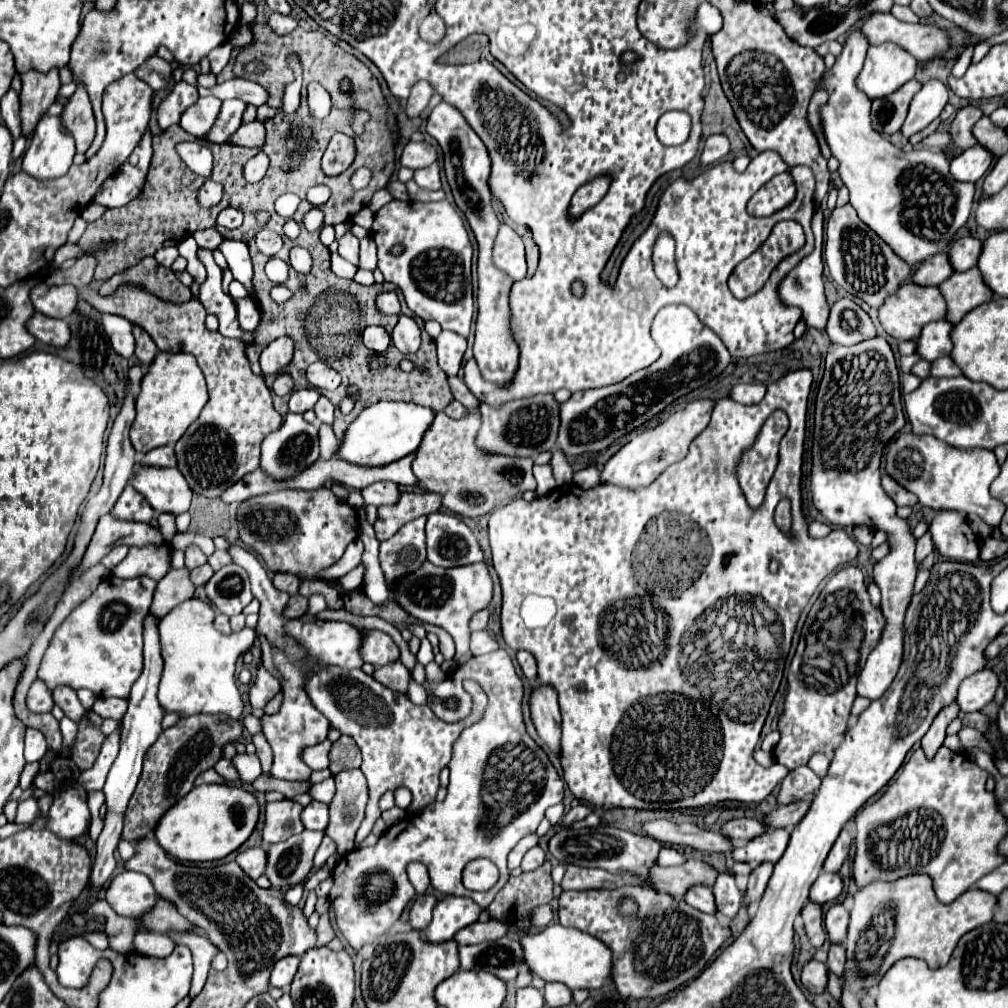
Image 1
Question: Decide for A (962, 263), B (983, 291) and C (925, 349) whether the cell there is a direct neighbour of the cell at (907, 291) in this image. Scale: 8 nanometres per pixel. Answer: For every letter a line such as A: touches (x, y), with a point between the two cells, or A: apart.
A: apart
B: touches (945, 301)
C: touches (926, 324)

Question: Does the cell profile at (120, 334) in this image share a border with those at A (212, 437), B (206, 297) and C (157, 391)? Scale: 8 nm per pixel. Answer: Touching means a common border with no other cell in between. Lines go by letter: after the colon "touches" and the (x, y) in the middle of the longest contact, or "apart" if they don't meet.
A: touches (119, 315)
B: apart
C: apart

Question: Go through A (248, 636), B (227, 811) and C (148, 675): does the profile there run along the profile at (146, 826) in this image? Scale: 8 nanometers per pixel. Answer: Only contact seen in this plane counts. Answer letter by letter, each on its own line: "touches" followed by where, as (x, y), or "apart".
A: touches (211, 714)
B: touches (170, 808)
C: touches (136, 784)

